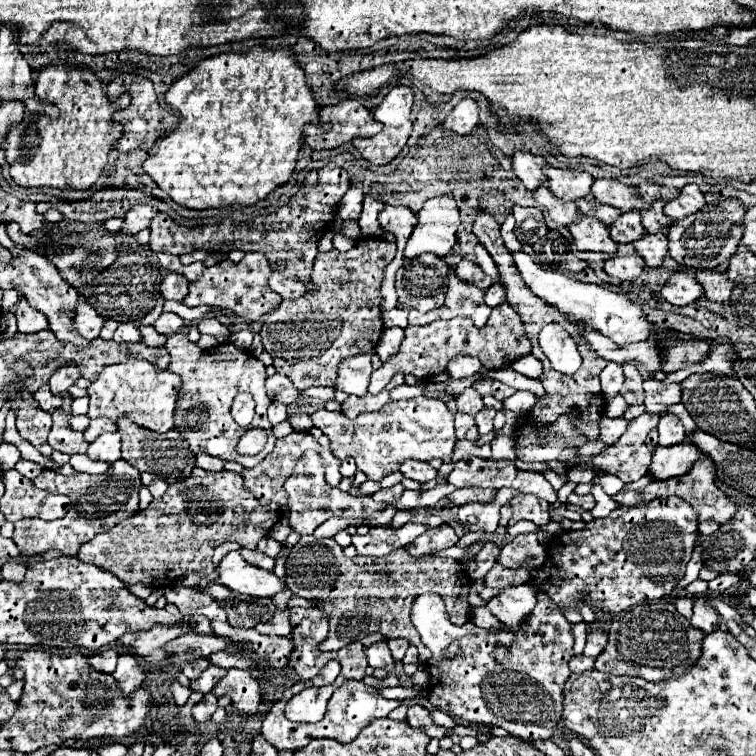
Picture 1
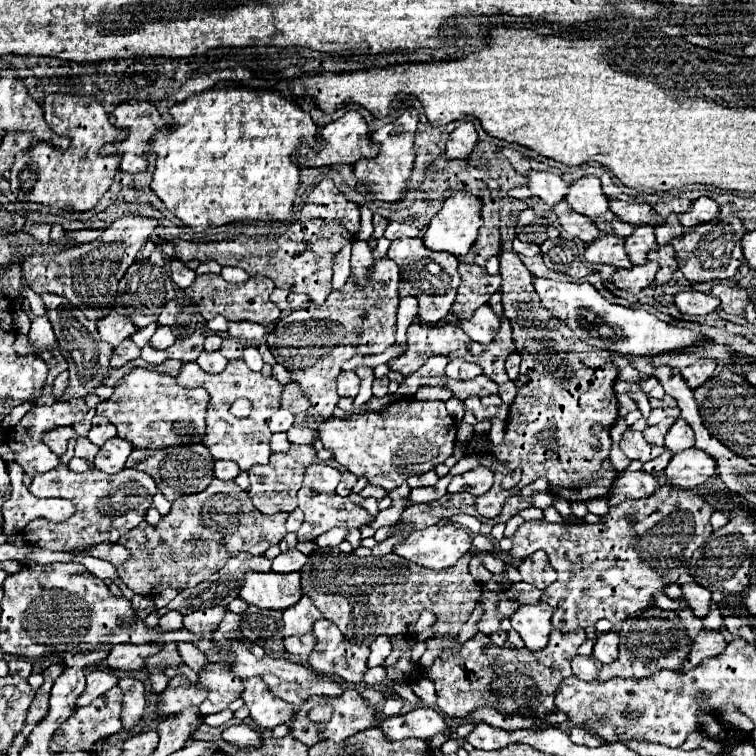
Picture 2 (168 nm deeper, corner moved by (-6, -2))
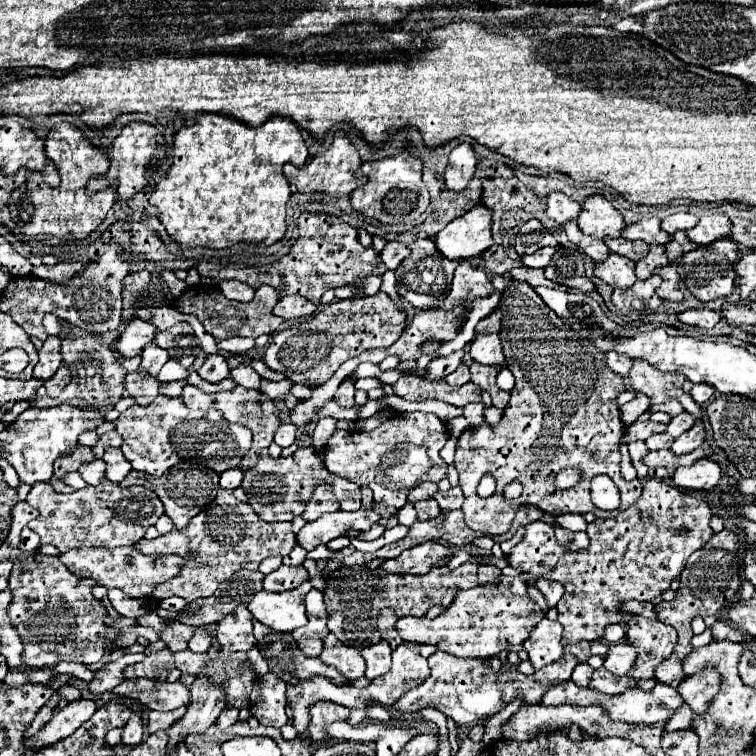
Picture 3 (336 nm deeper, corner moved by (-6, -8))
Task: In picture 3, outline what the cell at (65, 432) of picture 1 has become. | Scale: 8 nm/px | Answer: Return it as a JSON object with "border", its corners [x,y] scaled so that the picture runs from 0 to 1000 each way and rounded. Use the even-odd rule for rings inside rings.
{"border":[[[135,608],[116,611],[114,616],[108,616],[108,619],[106,619],[106,630],[108,630],[116,640],[122,640],[122,643],[132,640],[132,635],[138,632],[138,627],[140,627],[140,616],[138,616],[138,611],[135,611]]]}

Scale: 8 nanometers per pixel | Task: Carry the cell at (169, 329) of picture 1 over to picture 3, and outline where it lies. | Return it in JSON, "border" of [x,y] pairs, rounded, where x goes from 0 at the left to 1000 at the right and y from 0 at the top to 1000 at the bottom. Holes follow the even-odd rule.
{"border":[[[198,455],[198,458],[193,458],[193,463],[188,466],[185,492],[188,492],[190,497],[204,497],[204,500],[206,500],[209,492],[212,492],[212,487],[217,484],[220,476],[222,476],[220,463],[209,460],[206,455]]]}

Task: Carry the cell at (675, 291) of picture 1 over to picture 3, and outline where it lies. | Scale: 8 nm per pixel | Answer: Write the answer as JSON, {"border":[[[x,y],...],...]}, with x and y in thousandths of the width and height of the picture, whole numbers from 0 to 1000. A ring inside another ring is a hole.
{"border":[[[923,407],[923,410],[907,410],[902,415],[897,415],[897,423],[913,431],[926,431],[926,434],[944,434],[952,426],[952,415],[944,410],[934,410],[934,407]]]}

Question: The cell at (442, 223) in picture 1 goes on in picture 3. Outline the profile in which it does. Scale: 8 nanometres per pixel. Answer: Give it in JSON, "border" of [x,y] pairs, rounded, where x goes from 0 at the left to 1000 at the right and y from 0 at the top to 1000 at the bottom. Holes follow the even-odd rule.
{"border":[[[627,272],[577,310],[579,331],[595,344],[619,344],[643,333],[651,320],[651,278]]]}

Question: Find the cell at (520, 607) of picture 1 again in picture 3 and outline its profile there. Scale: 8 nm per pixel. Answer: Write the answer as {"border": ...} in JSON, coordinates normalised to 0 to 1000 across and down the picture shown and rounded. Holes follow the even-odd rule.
{"border":[[[720,817],[704,833],[704,841],[693,849],[693,860],[698,862],[701,876],[709,886],[743,870],[746,854],[741,852],[741,839],[743,839],[741,823],[730,823],[725,817]]]}

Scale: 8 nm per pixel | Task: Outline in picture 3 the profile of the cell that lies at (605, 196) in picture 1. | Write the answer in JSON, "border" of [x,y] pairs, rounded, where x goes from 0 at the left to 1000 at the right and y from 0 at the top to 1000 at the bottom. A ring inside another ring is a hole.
{"border":[[[868,286],[849,288],[844,296],[831,299],[823,307],[823,315],[828,315],[828,317],[849,317],[854,323],[884,323],[889,317],[889,312],[881,310],[873,302],[873,288],[868,288]]]}

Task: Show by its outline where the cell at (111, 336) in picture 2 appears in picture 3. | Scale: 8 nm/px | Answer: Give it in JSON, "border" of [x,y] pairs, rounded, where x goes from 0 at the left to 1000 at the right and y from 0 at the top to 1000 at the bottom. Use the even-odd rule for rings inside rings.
{"border":[[[177,421],[167,437],[159,442],[156,452],[153,452],[153,460],[156,466],[161,466],[161,471],[167,474],[177,474],[183,471],[196,455],[204,452],[209,437],[198,429],[198,426],[190,426],[190,423],[183,423]]]}

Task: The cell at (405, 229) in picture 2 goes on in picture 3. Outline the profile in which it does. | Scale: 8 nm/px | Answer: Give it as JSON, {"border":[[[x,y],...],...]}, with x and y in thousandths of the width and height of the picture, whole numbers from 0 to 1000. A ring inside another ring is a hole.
{"border":[[[513,320],[511,328],[505,331],[503,341],[505,341],[505,347],[511,349],[513,357],[524,357],[526,349],[529,349],[540,336],[542,336],[542,331],[540,331],[534,323],[529,323],[529,320]]]}

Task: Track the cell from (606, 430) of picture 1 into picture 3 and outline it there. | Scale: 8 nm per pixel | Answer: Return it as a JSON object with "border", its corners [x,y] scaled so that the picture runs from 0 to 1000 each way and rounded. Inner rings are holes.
{"border":[[[926,590],[923,595],[907,601],[907,603],[892,603],[889,595],[870,595],[870,598],[857,598],[857,603],[852,606],[852,614],[860,619],[884,619],[884,622],[894,622],[899,616],[913,616],[929,606],[942,603],[944,595],[942,590]]]}

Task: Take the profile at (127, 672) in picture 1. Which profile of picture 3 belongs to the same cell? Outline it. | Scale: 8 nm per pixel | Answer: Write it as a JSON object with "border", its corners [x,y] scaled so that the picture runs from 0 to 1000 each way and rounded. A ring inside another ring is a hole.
{"border":[[[175,944],[175,950],[169,952],[169,958],[161,963],[164,971],[161,971],[161,984],[167,987],[180,987],[188,981],[188,952],[185,952],[185,944]]]}

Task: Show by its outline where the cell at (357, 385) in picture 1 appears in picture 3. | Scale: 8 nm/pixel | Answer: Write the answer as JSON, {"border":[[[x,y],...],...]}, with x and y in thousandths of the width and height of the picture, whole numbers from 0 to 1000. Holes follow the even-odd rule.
{"border":[[[455,503],[442,524],[442,529],[450,534],[450,537],[458,537],[458,540],[466,540],[468,537],[468,505],[466,503]]]}

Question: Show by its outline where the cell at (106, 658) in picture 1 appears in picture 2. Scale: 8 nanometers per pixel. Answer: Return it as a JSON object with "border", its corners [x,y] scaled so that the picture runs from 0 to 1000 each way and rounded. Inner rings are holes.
{"border":[[[132,884],[116,886],[116,892],[114,892],[114,913],[103,923],[101,937],[119,931],[127,921],[132,921],[135,915],[151,910],[153,905],[156,905],[156,897],[153,897],[153,892],[148,886],[132,886]]]}

